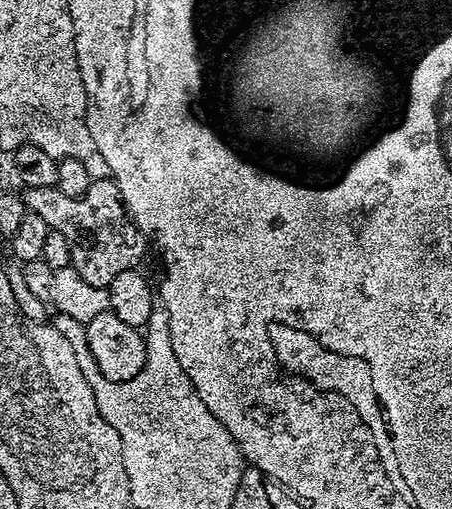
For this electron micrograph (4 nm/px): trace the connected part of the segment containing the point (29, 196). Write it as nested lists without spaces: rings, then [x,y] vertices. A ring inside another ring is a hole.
[[[114,178],[92,180],[80,198],[67,196],[58,186],[27,188],[21,197],[30,213],[41,216],[47,226],[69,240],[70,265],[87,283],[105,288],[113,284],[113,279],[121,272],[134,270],[140,265],[145,235],[142,230],[133,228]]]

